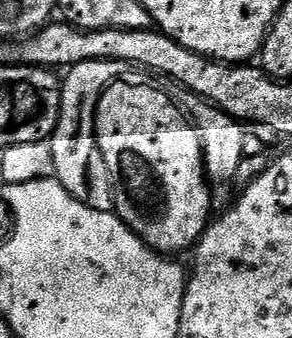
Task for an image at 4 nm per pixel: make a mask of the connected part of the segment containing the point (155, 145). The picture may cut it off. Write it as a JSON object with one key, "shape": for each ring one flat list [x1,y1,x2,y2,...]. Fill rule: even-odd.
{"shape":[[114,81,105,88,97,106,97,151,113,182,115,213,148,247,162,253,177,253,194,246,211,222,210,180,205,173,201,135,190,116,165,91]]}

